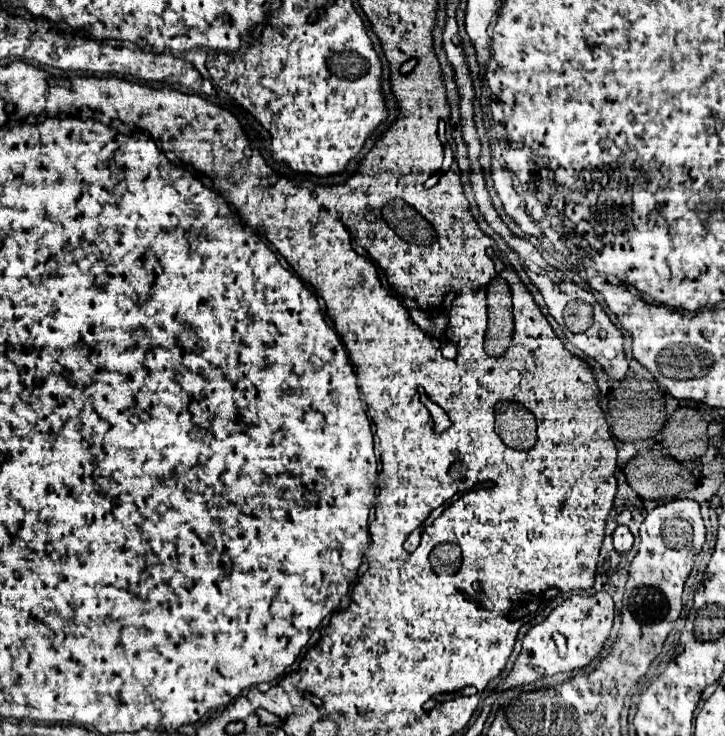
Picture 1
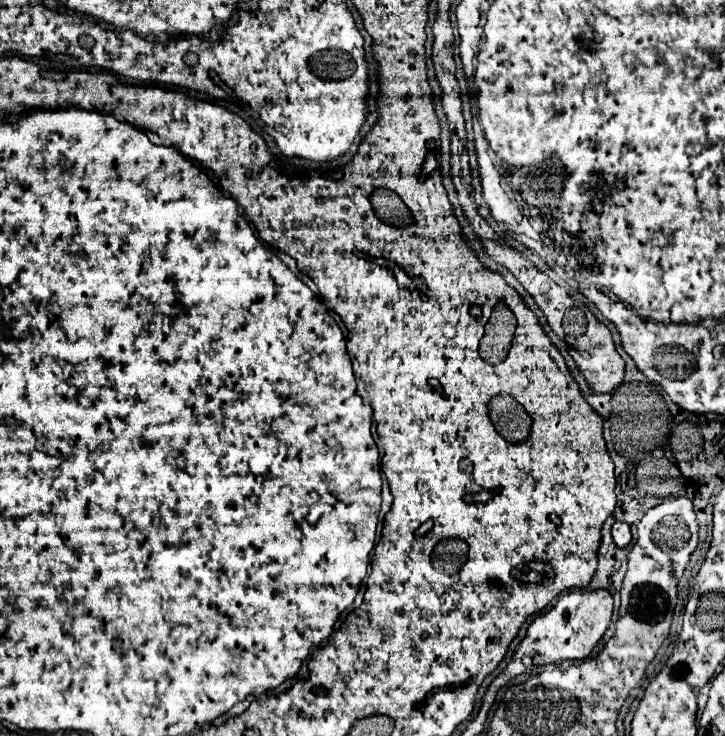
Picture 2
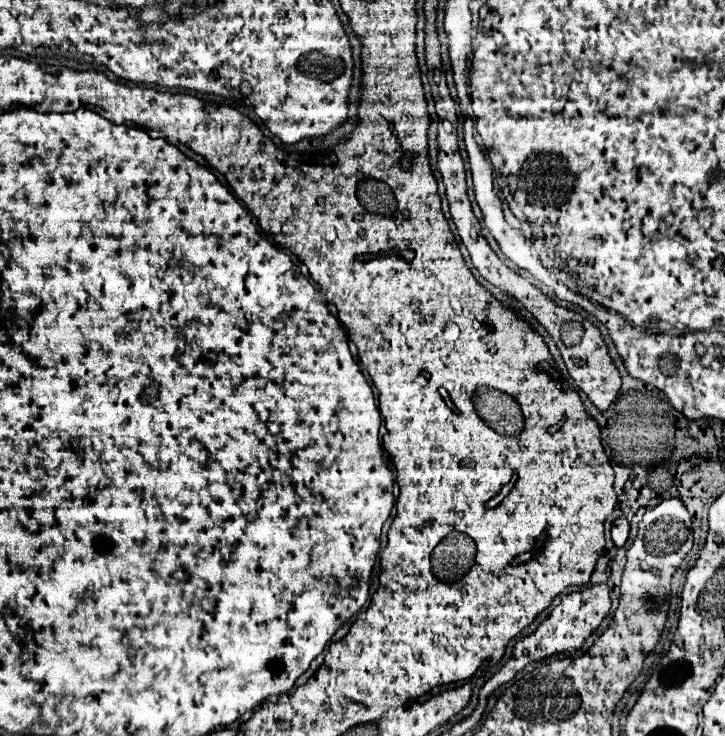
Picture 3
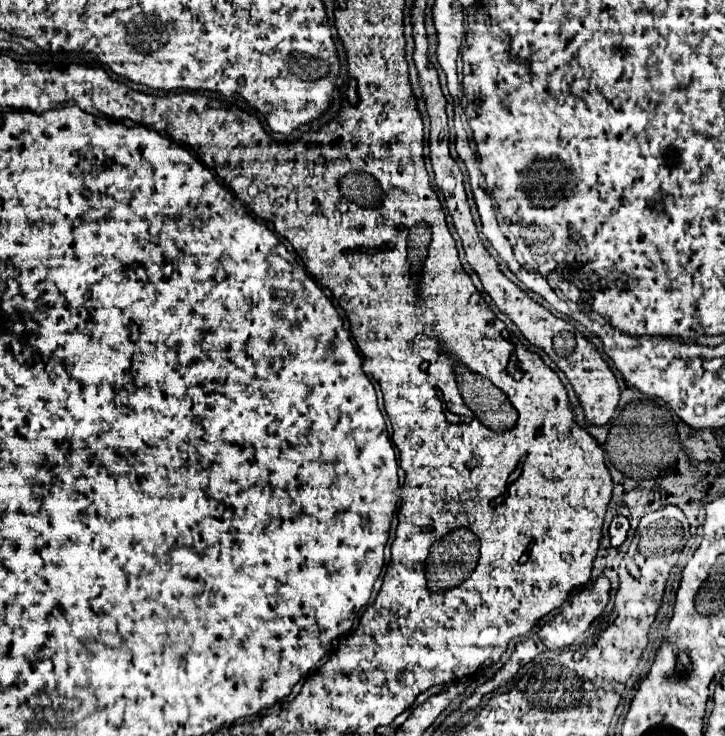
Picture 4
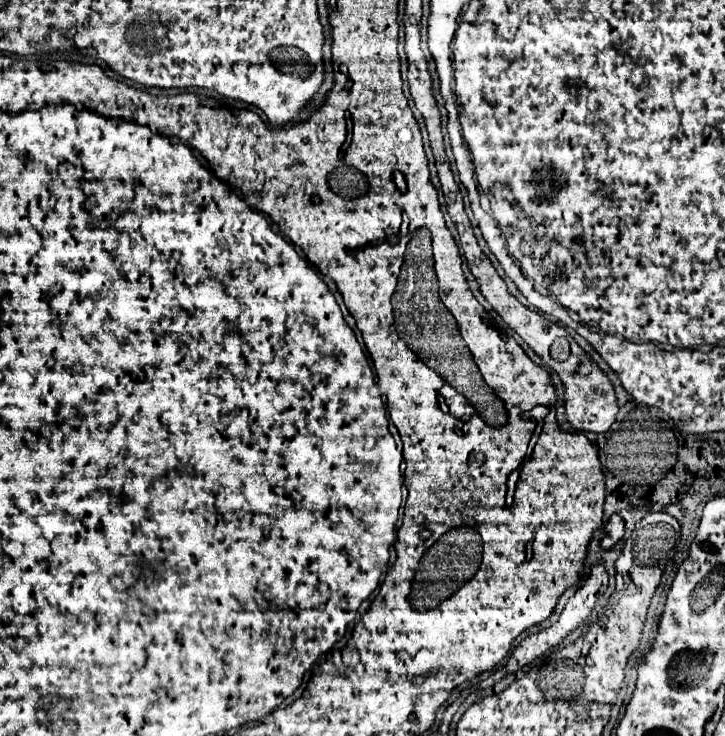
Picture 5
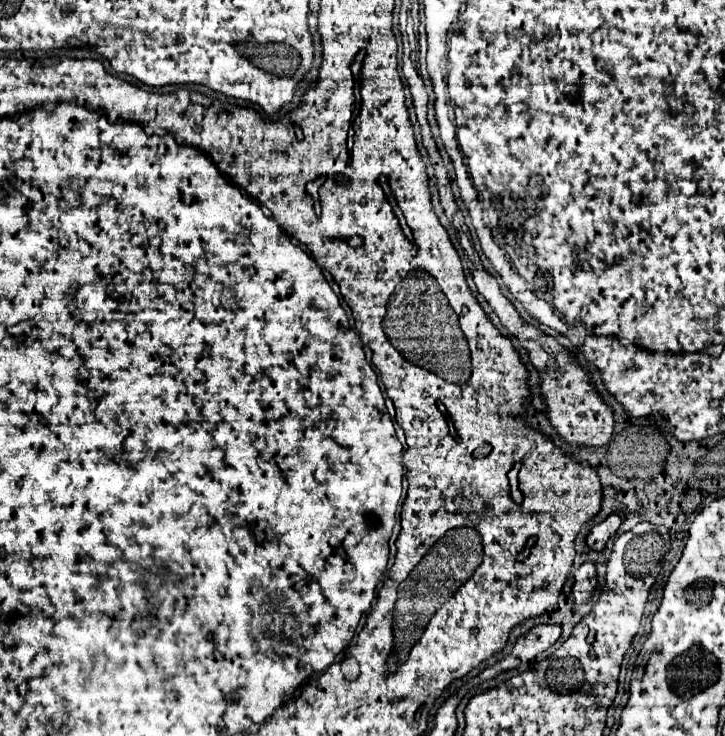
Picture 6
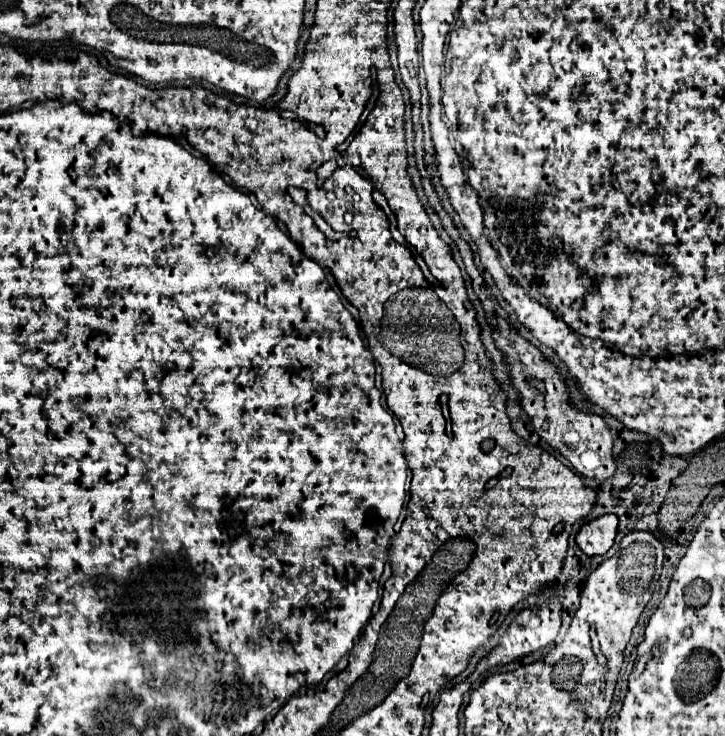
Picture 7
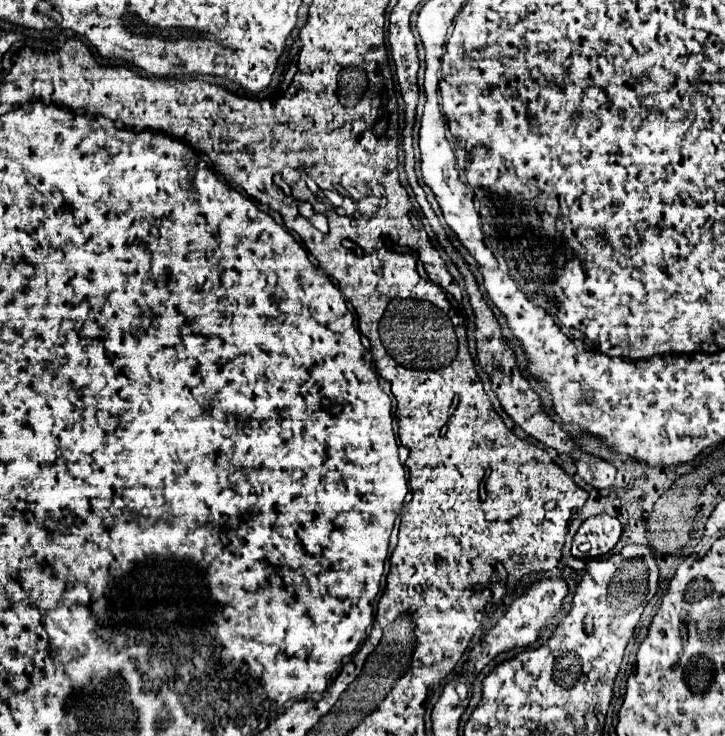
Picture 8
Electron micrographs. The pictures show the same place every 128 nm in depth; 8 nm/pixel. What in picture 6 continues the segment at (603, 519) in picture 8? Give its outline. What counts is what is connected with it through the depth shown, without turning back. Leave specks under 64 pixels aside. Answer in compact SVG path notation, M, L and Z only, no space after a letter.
M616 514L616 516L608 516L604 522L592 526L592 530L590 530L588 536L586 536L586 546L588 546L590 550L598 550L598 552L604 550L608 538L614 536L616 530L620 528L620 522L622 522L622 520L620 520L620 516Z

